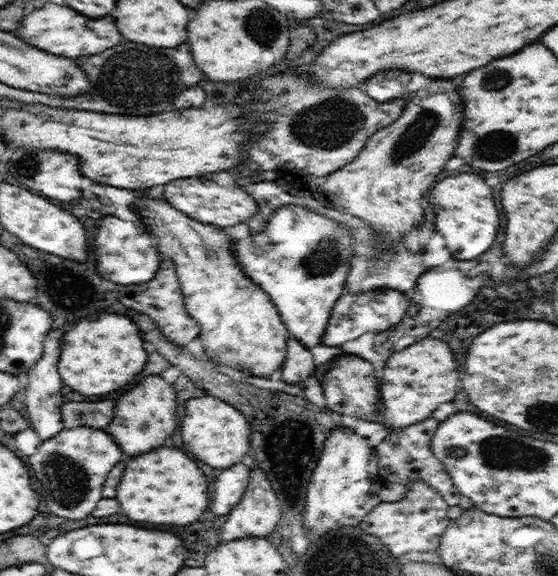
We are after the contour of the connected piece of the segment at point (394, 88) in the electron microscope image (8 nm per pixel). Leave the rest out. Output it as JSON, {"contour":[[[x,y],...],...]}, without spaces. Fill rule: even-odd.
{"contour":[[[385,70],[371,75],[361,86],[378,103],[386,103],[403,96],[412,74],[403,70]]]}

